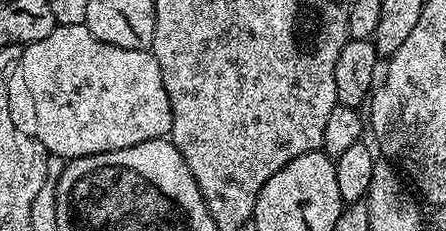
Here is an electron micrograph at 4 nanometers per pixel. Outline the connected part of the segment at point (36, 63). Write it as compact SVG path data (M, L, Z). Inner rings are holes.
M57 25L49 37L41 37L41 41L29 43L23 48L21 71L22 67L23 83L31 94L31 107L35 110L33 135L48 156L60 155L63 161L70 161L86 155L129 149L145 141L170 136L169 93L150 50L134 51L109 45L93 37L86 25Z

